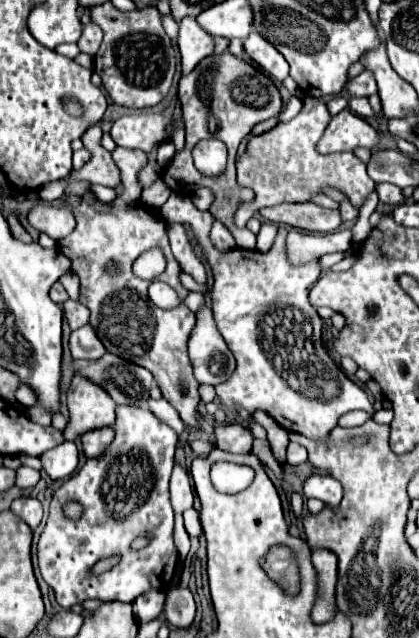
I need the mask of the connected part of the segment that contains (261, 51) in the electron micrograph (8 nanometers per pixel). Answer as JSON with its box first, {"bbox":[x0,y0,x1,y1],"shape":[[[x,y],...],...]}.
{"bbox":[244,31,288,81],"shape":[[[252,31],[246,39],[244,39],[244,51],[248,53],[248,57],[260,65],[260,69],[276,79],[276,81],[284,81],[288,77],[288,63],[286,59],[266,41],[262,39],[256,31]]]}

